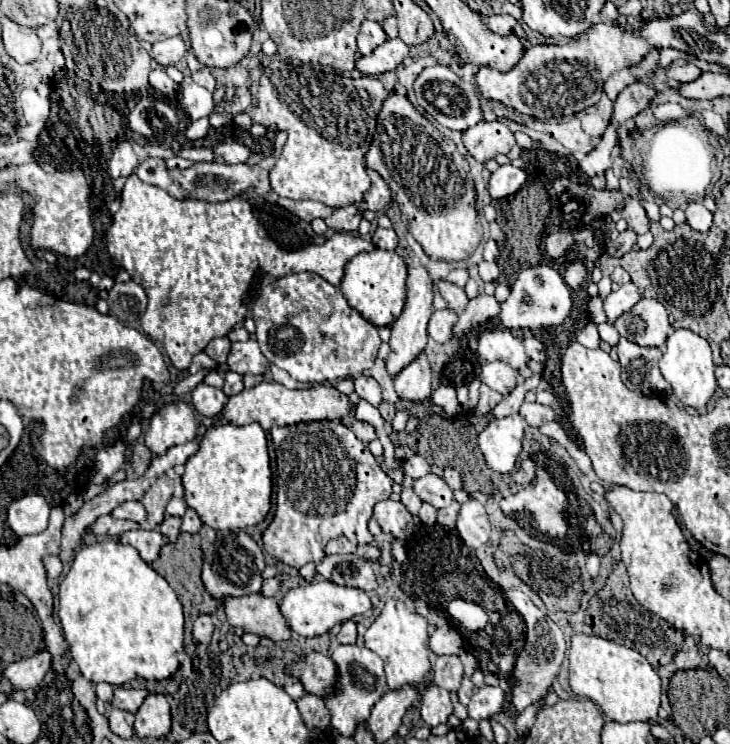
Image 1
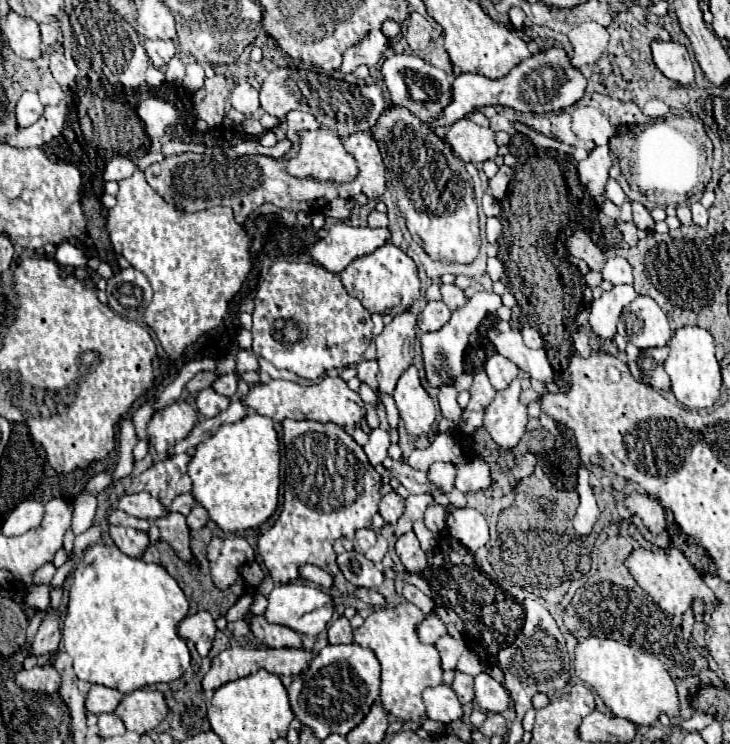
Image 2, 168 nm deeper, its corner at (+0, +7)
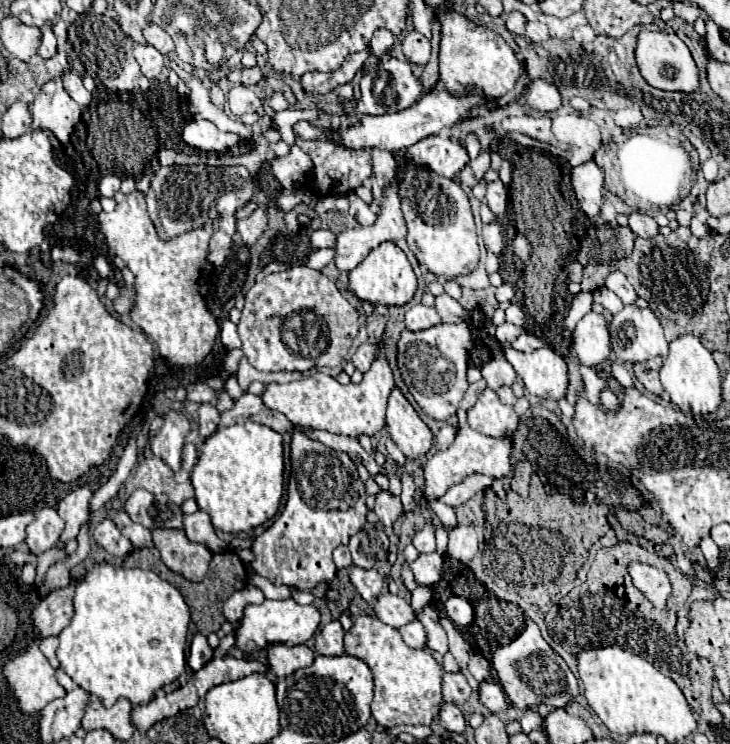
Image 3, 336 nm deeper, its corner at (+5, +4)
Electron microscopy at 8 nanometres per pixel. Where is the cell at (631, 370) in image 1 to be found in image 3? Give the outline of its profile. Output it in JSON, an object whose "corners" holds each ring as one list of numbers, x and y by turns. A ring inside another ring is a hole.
{"corners":[[654,357,654,359,648,359,646,363,636,363,634,365,634,373,636,373,636,379,654,395,662,397,664,401,670,401,668,393,664,391,660,379,658,379,658,371,662,367,662,357]]}

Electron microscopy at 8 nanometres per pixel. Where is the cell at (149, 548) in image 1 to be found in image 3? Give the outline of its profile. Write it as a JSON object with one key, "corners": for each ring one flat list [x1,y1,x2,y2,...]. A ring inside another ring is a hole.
{"corners":[[112,519,100,521,92,531,92,535,98,541,98,545,104,547,114,557,126,557,132,551,132,543,118,531]]}

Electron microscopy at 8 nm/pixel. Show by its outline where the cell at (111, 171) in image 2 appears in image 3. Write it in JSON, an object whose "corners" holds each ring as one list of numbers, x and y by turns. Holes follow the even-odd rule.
{"corners":[[106,175,106,177,102,177,98,189,100,189,102,197,114,197,114,193,120,189,120,179,116,175]]}

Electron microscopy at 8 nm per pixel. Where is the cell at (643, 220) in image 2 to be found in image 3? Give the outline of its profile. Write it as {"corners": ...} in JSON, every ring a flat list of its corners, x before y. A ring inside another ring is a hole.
{"corners":[[644,213,630,215,630,229,642,239,652,239,658,235,658,223,654,221,654,217,644,215]]}

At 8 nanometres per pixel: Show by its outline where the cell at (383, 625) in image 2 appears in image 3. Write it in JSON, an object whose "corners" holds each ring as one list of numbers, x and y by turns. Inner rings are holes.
{"corners":[[356,617,350,631,344,635,346,655,362,659,374,673,372,717,382,727,396,725,430,725,438,719,442,699,442,667,432,655,422,649,410,649,394,627,388,627,378,617]]}

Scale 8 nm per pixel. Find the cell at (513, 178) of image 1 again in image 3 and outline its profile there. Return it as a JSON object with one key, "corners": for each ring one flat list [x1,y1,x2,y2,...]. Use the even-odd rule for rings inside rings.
{"corners":[[494,181,494,183,488,183,488,189,486,189,486,205,490,207,490,211,500,217,506,213,508,209,508,191,504,187,502,181]]}

